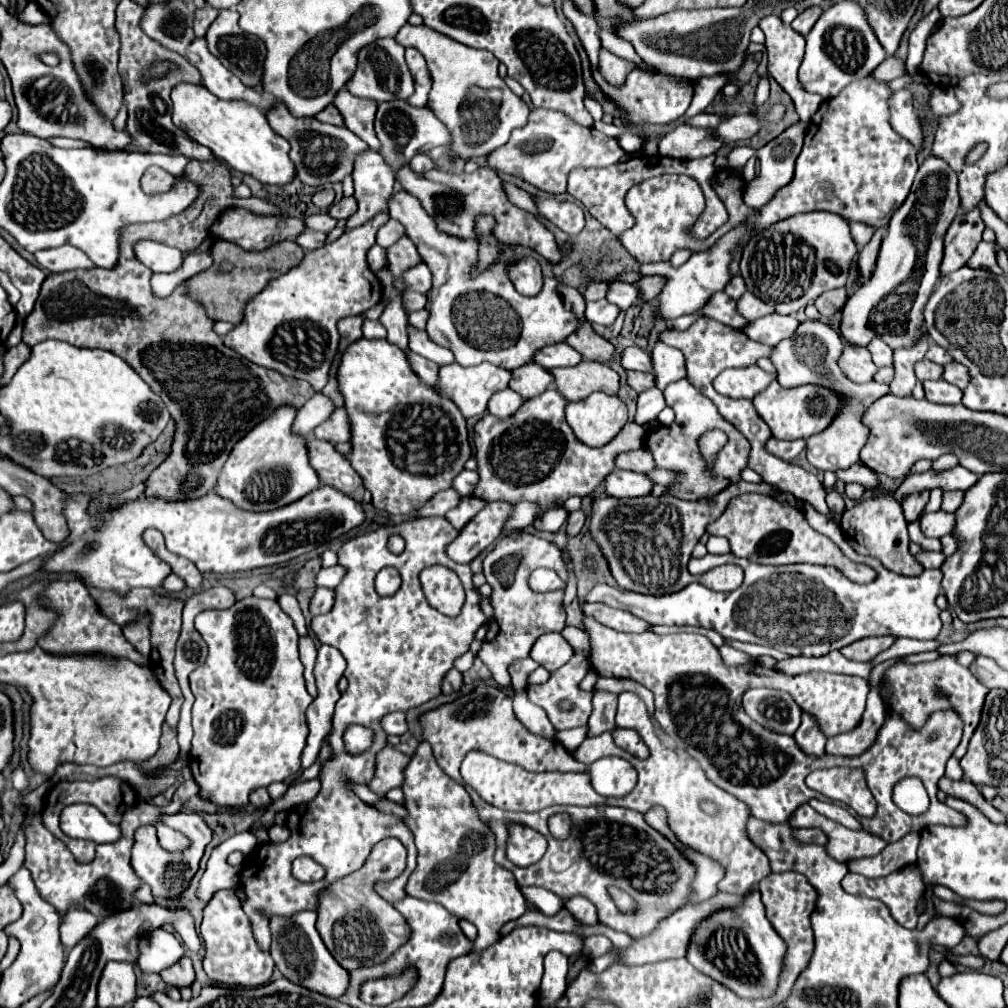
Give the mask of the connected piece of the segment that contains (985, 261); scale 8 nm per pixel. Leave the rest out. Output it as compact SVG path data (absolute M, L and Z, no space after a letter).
M982 241L978 245L978 249L974 251L974 255L970 257L968 261L968 267L976 267L976 269L988 269L992 271L994 275L1002 275L1002 269L996 261L996 253L998 253L998 247L996 243L986 243Z

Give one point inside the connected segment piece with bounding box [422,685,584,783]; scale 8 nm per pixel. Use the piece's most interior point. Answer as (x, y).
(484, 719)

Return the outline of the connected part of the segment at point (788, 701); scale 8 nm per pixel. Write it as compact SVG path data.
M768 687L750 689L744 693L742 705L748 715L756 719L756 723L768 727L770 731L782 731L786 735L792 735L800 725L802 709L786 691Z

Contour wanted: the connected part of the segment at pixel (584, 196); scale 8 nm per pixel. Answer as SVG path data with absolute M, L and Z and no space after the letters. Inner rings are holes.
M644 155L644 157L630 157L628 161L622 161L622 163L616 163L610 167L576 167L568 175L568 193L574 195L576 199L580 199L584 203L584 207L590 211L590 215L596 217L606 229L610 229L610 233L620 237L626 229L630 229L630 225L632 225L630 221L634 221L626 209L624 195L628 193L630 187L634 187L636 183L642 183L650 177L664 175L664 173L688 175L698 181L698 185L704 191L706 201L718 201L718 195L710 185L710 181L714 177L714 159L716 159L716 155L710 155L704 159L692 159L692 161L668 159L668 157L660 157L660 155L656 155L656 157Z

